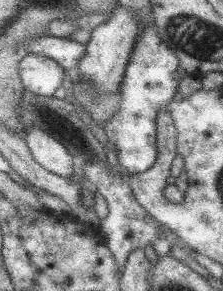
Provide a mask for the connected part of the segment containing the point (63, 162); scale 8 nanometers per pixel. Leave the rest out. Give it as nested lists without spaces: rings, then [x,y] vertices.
[[[34,127],[27,131],[25,140],[31,155],[41,167],[61,177],[73,175],[73,156],[56,137]]]

